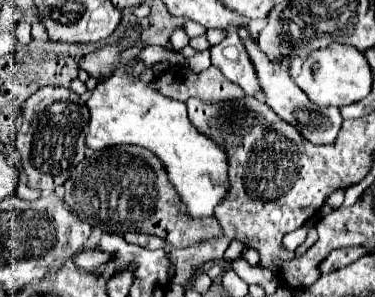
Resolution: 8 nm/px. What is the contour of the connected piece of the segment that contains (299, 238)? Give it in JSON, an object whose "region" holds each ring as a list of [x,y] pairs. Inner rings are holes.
{"region":[[[302,226],[302,228],[286,234],[286,236],[284,236],[284,246],[286,246],[288,250],[296,250],[296,248],[306,240],[306,234],[308,234],[308,226]]]}

